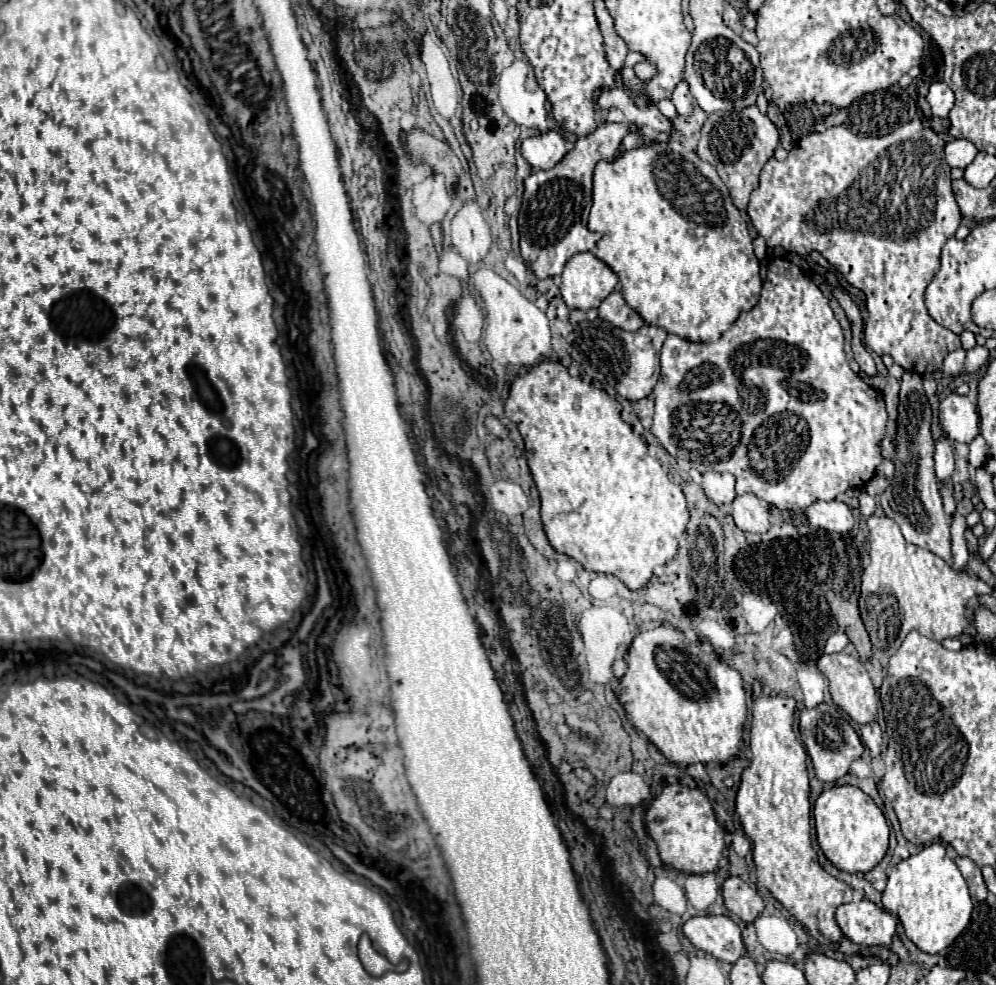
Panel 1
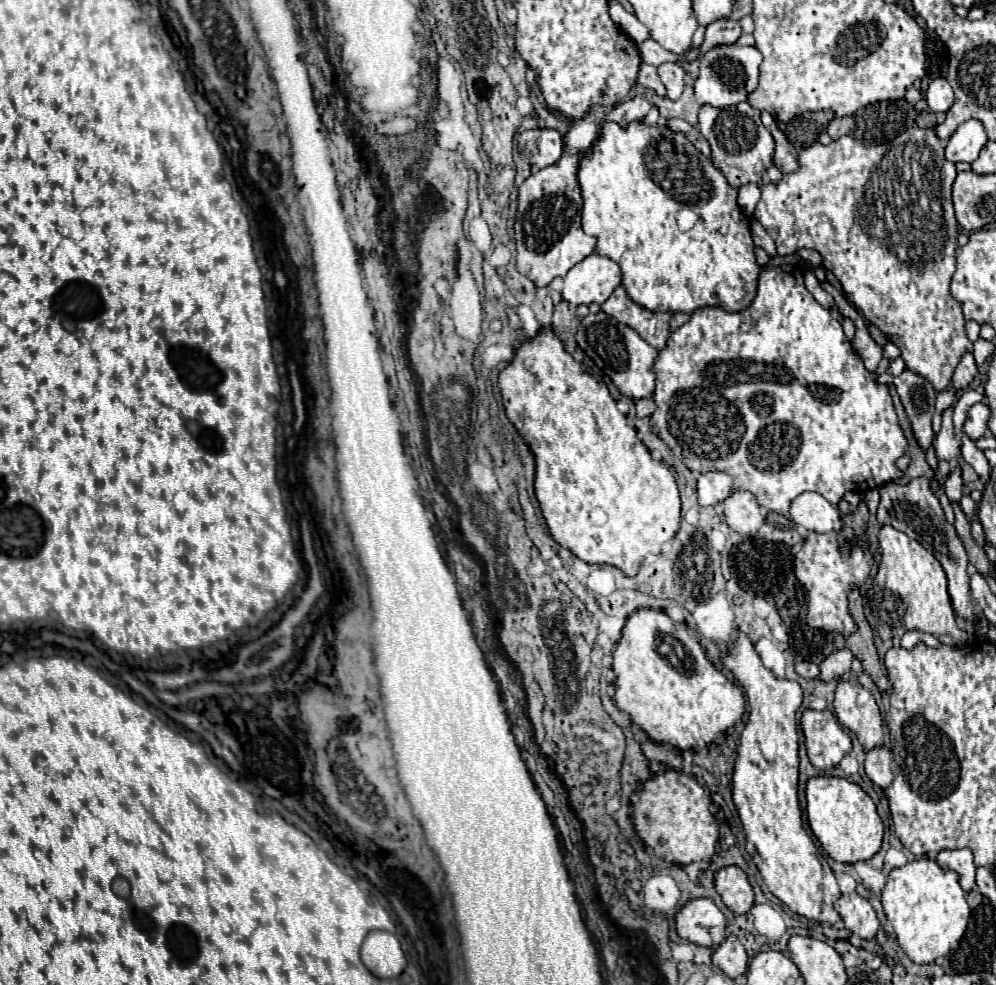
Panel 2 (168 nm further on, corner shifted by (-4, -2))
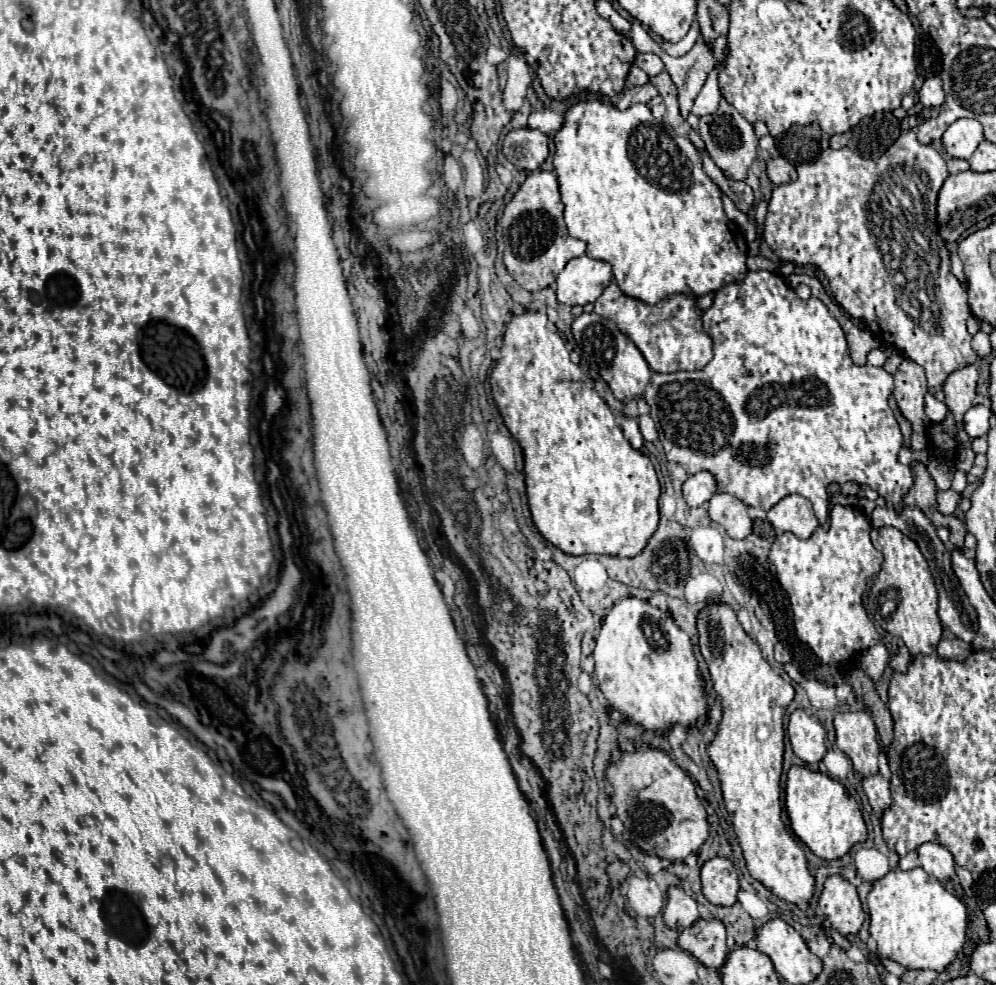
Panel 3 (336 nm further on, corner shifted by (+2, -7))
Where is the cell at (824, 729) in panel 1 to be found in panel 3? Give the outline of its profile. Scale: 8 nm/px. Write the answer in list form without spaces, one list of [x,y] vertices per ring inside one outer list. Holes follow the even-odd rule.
[[[794,710],[788,720],[788,738],[794,754],[806,764],[818,764],[828,752],[826,728],[806,710]]]

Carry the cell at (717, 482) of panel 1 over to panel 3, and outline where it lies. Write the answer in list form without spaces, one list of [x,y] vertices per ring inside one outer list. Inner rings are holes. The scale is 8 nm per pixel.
[[[710,472],[692,474],[684,482],[682,492],[684,492],[684,500],[688,506],[692,506],[692,508],[704,506],[716,494],[716,480]]]

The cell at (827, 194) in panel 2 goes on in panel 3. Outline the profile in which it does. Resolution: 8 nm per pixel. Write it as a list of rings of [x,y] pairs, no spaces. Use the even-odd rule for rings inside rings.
[[[914,130],[902,134],[878,160],[866,160],[866,158],[854,154],[850,148],[840,148],[840,150],[828,148],[814,162],[800,164],[798,166],[798,178],[794,182],[780,184],[780,186],[776,186],[772,190],[772,200],[770,200],[770,206],[768,206],[766,220],[764,220],[764,240],[772,248],[772,252],[780,260],[790,260],[794,264],[814,264],[816,268],[820,268],[824,272],[824,276],[830,280],[830,292],[838,300],[838,304],[852,318],[866,320],[870,332],[880,342],[886,336],[892,338],[892,344],[900,350],[900,354],[904,358],[908,358],[908,360],[916,362],[918,366],[922,366],[924,372],[926,372],[930,390],[940,390],[942,384],[944,384],[944,380],[948,378],[948,374],[952,374],[954,370],[964,368],[968,364],[974,364],[978,360],[978,356],[974,354],[974,350],[970,346],[972,336],[966,332],[966,320],[970,316],[968,304],[966,304],[966,288],[952,274],[952,270],[950,270],[950,252],[946,248],[946,242],[938,236],[938,222],[936,222],[936,214],[938,212],[936,212],[936,204],[938,204],[938,192],[940,192],[940,188],[942,188],[942,184],[944,184],[946,178],[948,178],[948,168],[946,168],[944,156],[940,152],[936,152],[932,146],[920,144]]]

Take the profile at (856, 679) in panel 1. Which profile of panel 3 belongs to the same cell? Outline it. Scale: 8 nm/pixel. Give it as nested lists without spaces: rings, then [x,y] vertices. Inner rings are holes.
[[[866,710],[842,712],[834,716],[836,744],[848,754],[854,770],[862,776],[878,772],[878,732]]]

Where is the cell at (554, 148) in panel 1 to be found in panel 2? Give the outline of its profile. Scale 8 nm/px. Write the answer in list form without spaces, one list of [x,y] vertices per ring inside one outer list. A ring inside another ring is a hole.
[[[530,129],[518,135],[518,153],[530,165],[542,169],[558,163],[564,151],[564,141],[556,129]]]

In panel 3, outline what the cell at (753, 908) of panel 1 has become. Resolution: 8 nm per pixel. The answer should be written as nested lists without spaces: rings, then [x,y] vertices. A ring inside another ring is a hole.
[[[712,858],[702,866],[702,892],[716,906],[734,906],[740,884],[734,864],[728,858]]]

